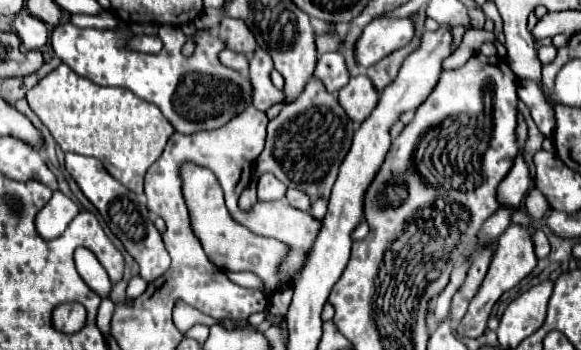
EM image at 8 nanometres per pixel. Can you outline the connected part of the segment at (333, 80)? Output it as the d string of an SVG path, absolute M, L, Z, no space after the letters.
M330 52L330 54L322 54L316 70L314 70L314 78L320 80L326 88L326 92L338 92L350 78L344 58L340 56L340 52Z

